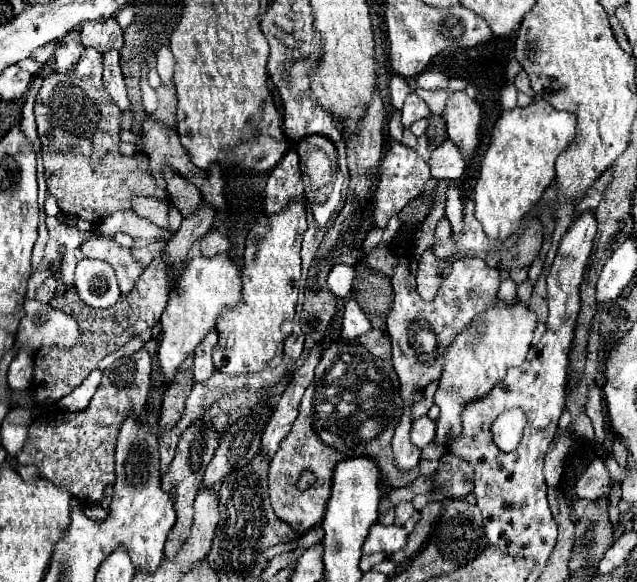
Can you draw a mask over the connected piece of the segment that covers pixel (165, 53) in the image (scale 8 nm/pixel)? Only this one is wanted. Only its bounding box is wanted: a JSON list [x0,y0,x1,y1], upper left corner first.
[156,45,174,83]

